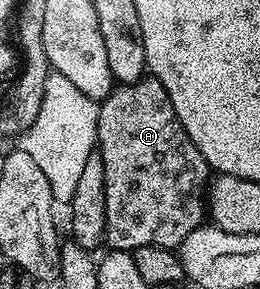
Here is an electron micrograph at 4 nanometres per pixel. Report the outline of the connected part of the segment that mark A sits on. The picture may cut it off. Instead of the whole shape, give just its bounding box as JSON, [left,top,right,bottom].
[97,78,211,252]

